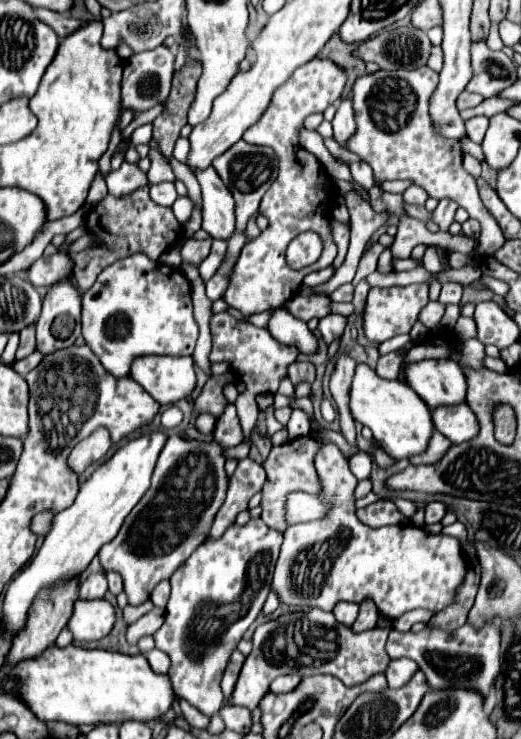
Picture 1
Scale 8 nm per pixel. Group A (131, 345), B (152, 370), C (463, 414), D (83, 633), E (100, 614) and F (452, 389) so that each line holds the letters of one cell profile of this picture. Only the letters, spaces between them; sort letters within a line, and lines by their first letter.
A
B
C
D E
F

